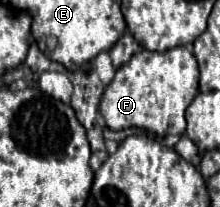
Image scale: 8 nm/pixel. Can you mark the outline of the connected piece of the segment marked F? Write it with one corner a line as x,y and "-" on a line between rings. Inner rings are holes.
173,47
169,51
139,51
127,65
117,69
111,85
105,87
99,111
109,129
141,127
159,137
169,133
181,135
185,131
185,109
199,91
197,59
187,47

